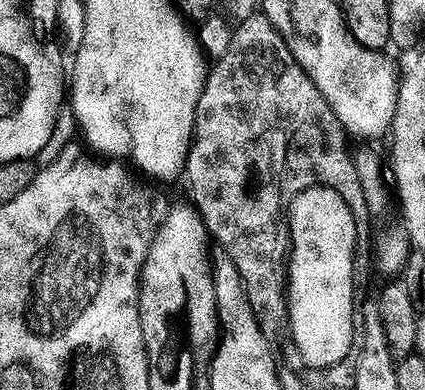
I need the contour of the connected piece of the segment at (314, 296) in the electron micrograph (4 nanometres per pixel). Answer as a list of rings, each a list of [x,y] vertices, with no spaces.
[[[309,186],[307,190],[302,190],[298,194],[293,195],[288,202],[288,257],[287,263],[287,293],[286,293],[286,311],[287,311],[287,327],[288,334],[291,334],[294,346],[304,362],[302,363],[307,369],[328,368],[336,364],[343,363],[353,351],[356,340],[356,306],[354,310],[354,299],[356,293],[354,291],[351,268],[353,262],[353,254],[356,247],[354,241],[360,234],[360,228],[354,223],[352,212],[348,208],[348,204],[344,204],[344,196],[340,196],[340,192],[336,192],[327,186]]]

